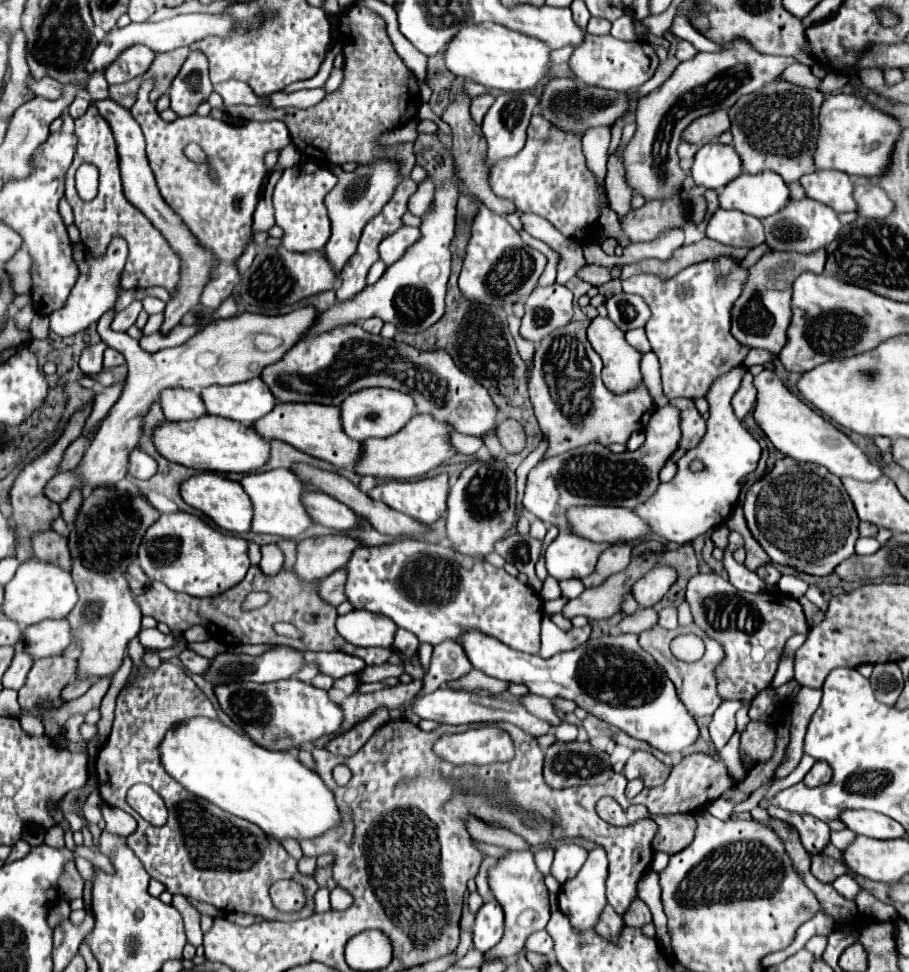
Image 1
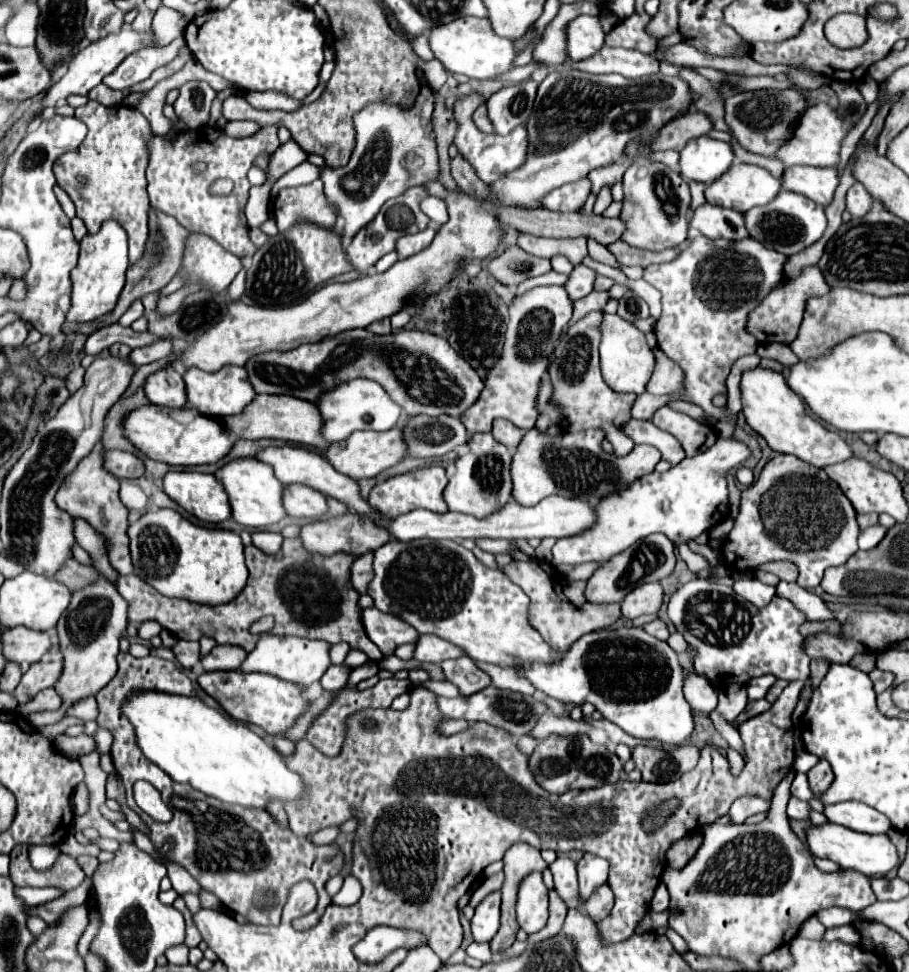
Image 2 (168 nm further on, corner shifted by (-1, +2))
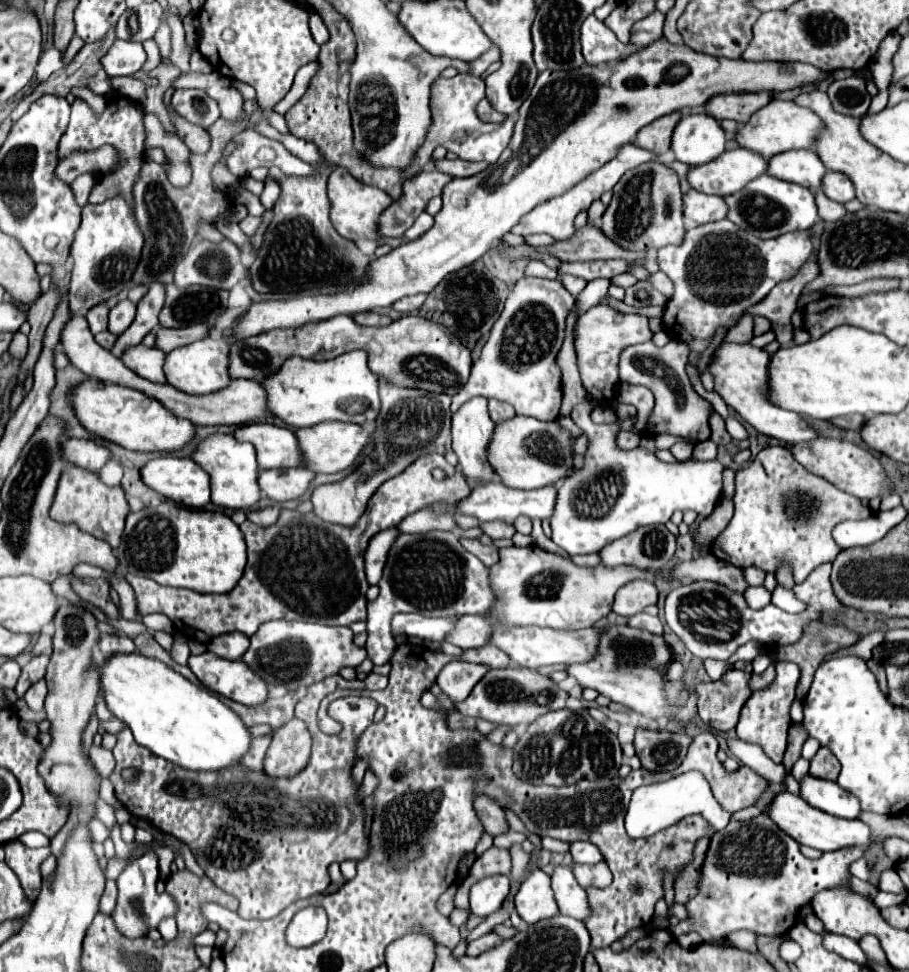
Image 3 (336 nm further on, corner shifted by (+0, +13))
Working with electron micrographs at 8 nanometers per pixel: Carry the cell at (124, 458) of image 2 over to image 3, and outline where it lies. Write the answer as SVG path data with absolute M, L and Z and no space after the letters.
M71 438L65 450L67 450L65 456L69 458L71 464L93 472L99 472L113 456L105 444L99 444L95 440L85 440L85 438Z

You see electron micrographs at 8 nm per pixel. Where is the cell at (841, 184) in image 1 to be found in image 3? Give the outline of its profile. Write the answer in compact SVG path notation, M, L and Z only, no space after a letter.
M793 150L789 154L777 154L777 158L769 160L767 174L801 184L809 190L817 190L825 176L827 168L821 158L813 150Z

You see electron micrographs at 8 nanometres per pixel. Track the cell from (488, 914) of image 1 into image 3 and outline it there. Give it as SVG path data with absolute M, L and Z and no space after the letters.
M489 876L477 882L471 888L469 902L471 902L471 914L487 918L489 914L497 912L503 904L503 900L509 894L509 878L507 876Z

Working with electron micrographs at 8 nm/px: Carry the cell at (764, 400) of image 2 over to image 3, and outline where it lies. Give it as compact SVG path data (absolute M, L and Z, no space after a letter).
M751 344L723 346L711 364L711 372L715 376L715 390L725 400L727 406L731 406L745 422L749 422L755 430L759 430L765 436L783 440L785 444L791 444L791 446L821 438L803 416L799 416L797 412L783 410L771 402L769 362L771 362L771 356L761 348L753 348Z

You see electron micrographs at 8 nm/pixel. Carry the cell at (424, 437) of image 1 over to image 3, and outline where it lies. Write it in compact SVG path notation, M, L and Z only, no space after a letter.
M321 422L321 426L301 428L295 432L301 442L301 450L305 450L305 462L309 462L309 470L313 472L341 472L355 464L357 456L369 446L373 432L363 430L359 424L351 422Z

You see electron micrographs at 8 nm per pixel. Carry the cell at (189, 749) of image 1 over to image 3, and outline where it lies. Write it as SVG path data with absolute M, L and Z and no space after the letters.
M129 654L129 656L115 656L107 664L103 658L99 660L101 670L101 684L105 690L105 702L109 710L125 724L129 724L135 742L139 746L149 748L155 756L161 756L185 770L197 770L197 772L221 772L235 764L241 764L243 756L249 754L253 736L249 732L249 726L229 708L225 706L215 694L211 694L205 688L195 686L187 678L183 678L179 672L169 668L165 662L147 658L141 654Z

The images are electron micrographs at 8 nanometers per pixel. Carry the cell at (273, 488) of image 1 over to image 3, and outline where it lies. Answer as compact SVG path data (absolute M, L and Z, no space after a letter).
M213 434L197 446L193 460L207 470L211 478L211 502L215 502L217 506L249 512L263 500L259 486L261 468L257 462L255 448L251 444L239 442L233 434Z

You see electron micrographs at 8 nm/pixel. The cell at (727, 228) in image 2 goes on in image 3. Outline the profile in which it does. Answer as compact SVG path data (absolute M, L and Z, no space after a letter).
M689 190L683 196L683 216L691 224L709 224L727 218L727 204L723 198L701 194L697 190Z

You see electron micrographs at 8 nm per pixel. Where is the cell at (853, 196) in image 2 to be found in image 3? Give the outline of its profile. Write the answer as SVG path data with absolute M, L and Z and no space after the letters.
M827 172L821 186L823 186L823 192L835 202L849 202L855 198L853 182L841 172Z

